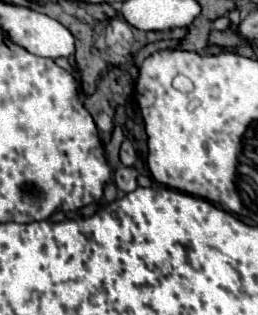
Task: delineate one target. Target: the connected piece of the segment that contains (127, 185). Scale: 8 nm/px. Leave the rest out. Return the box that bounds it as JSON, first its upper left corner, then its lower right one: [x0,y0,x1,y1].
[114,164,138,193]

